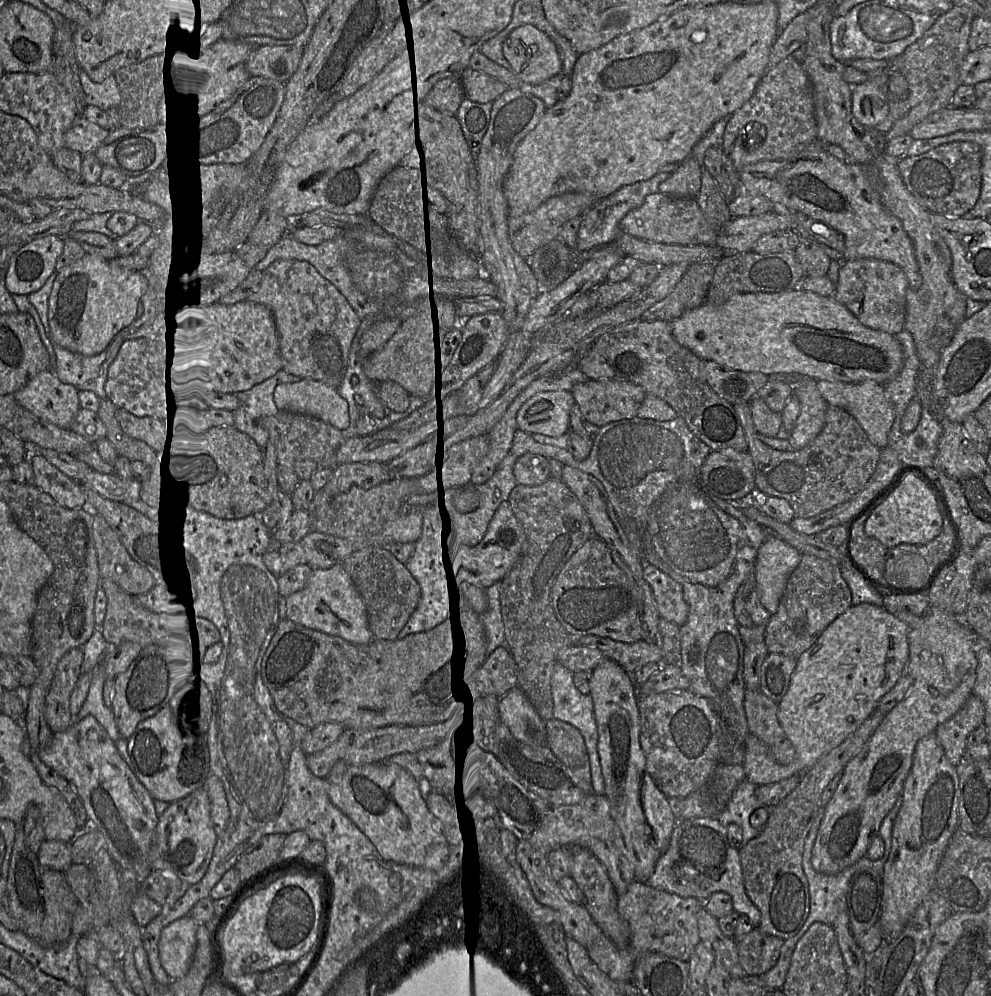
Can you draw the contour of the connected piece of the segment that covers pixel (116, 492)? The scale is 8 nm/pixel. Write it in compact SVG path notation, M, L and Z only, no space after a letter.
M91 469L83 481L78 481L82 484L84 488L94 490L102 497L123 503L127 499L137 499L140 498L141 482L135 478L130 480L124 480L114 474L102 474L98 471Z

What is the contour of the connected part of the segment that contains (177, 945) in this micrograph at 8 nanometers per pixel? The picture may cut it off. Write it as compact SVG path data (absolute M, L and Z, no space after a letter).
M190 916L174 920L161 931L159 958L170 980L184 977L196 950L198 923Z

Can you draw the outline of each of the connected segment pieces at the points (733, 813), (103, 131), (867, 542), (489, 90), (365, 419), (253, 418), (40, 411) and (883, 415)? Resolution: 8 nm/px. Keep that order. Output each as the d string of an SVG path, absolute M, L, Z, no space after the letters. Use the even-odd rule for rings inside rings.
M744 780L741 782L725 809L717 816L719 822L724 825L738 824L743 830L742 846L749 840L758 836L762 829L756 829L750 824L751 814L762 804L755 796L757 785Z
M78 115L64 134L65 146L82 155L94 153L109 134L109 129Z
M872 510L865 512L854 524L851 533L850 551L853 559L874 579L887 583L884 578L885 557L888 551L878 540L865 533L865 522Z
M467 68L460 74L465 97L480 103L494 102L509 87L486 73Z
M348 361L348 366L343 377L341 384L336 388L337 393L347 401L349 412L349 426L342 430L345 438L351 438L355 436L367 436L376 433L380 430L389 428L395 422L406 418L413 411L421 407L425 403L425 399L410 396L410 403L406 411L394 412L387 408L377 397L377 386L381 381L373 381L369 379L363 371L363 367L356 368L353 366L353 361ZM352 376L358 376L357 384L351 383Z
M283 370L251 389L236 393L240 405L234 413L234 427L249 435L261 448L269 441L268 431L259 425L259 418L278 413L273 394L277 385L298 382L302 378Z
M53 370L38 373L15 393L15 400L35 416L63 429L70 429L80 409L78 390L62 383Z
M819 380L817 388L828 405L839 407L851 414L879 449L888 445L888 435L895 420L895 410L892 402L885 395L884 385L873 380L860 383Z

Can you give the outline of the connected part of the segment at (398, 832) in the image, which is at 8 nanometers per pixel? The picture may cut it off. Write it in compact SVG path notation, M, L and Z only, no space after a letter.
M389 762L348 766L339 782L328 781L331 802L371 841L387 861L441 869L449 858L449 843L430 812L418 781L406 769Z

